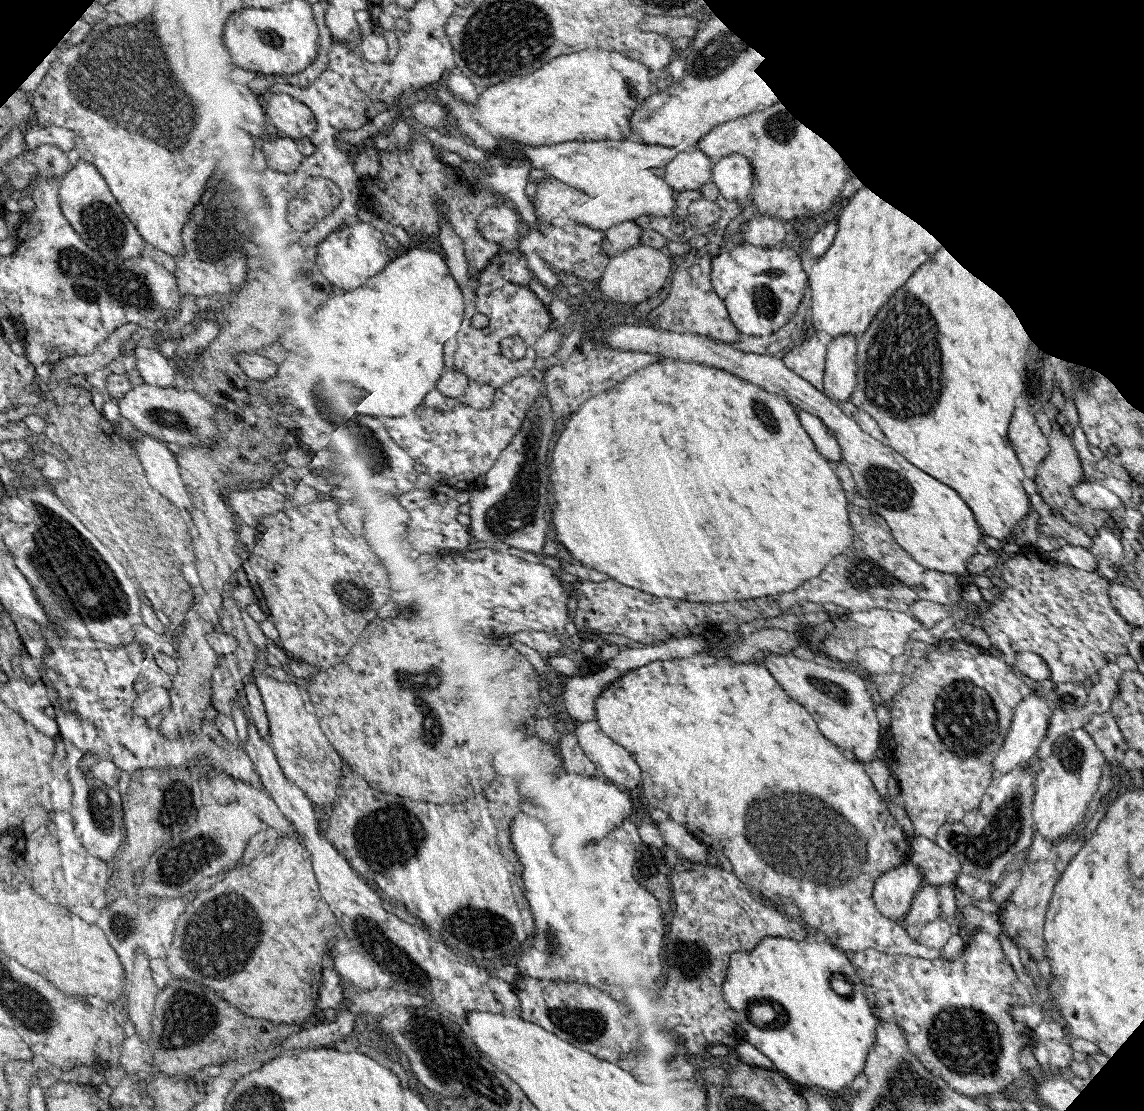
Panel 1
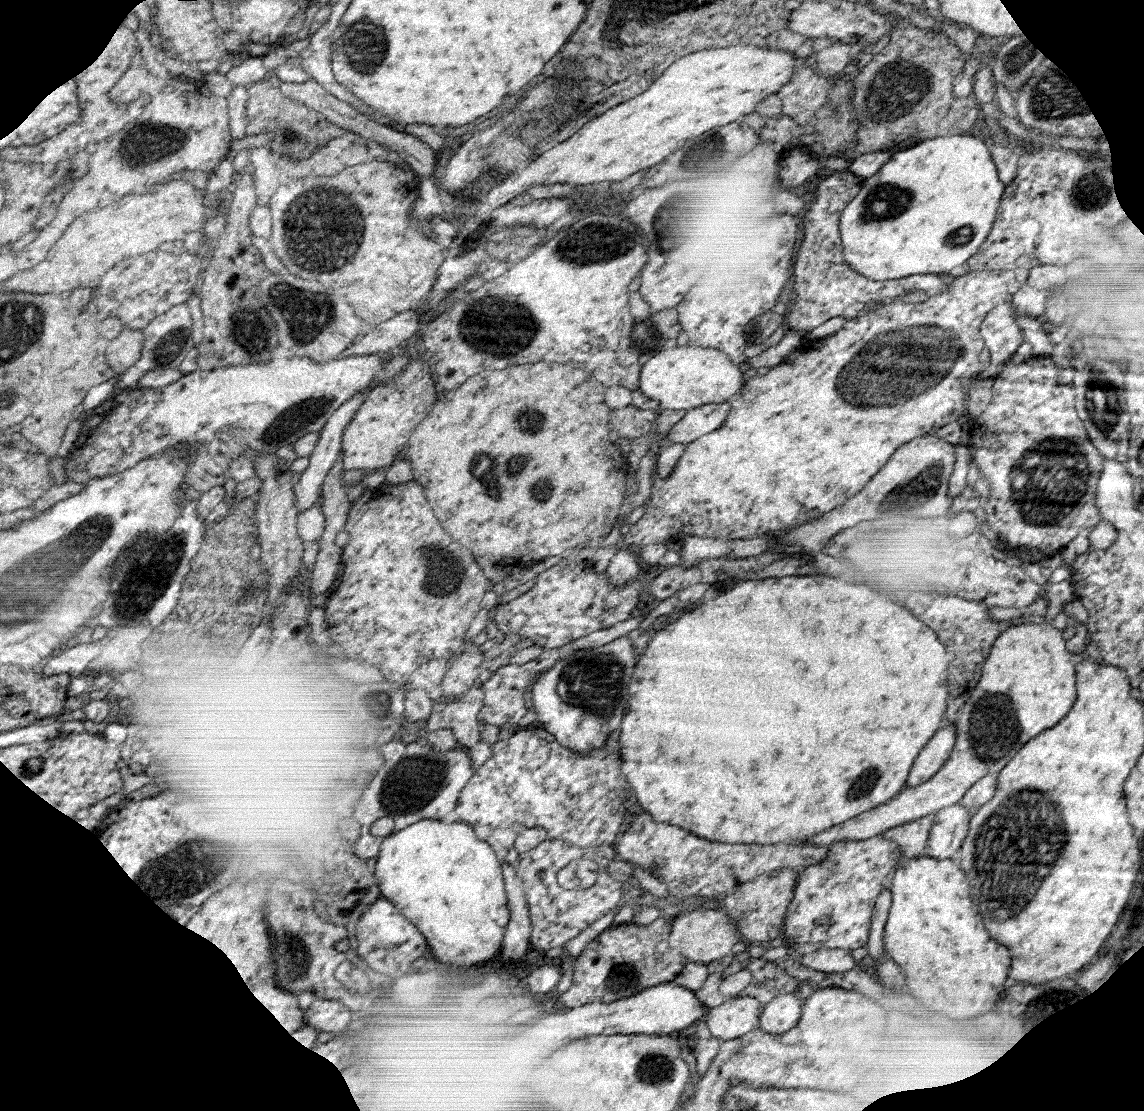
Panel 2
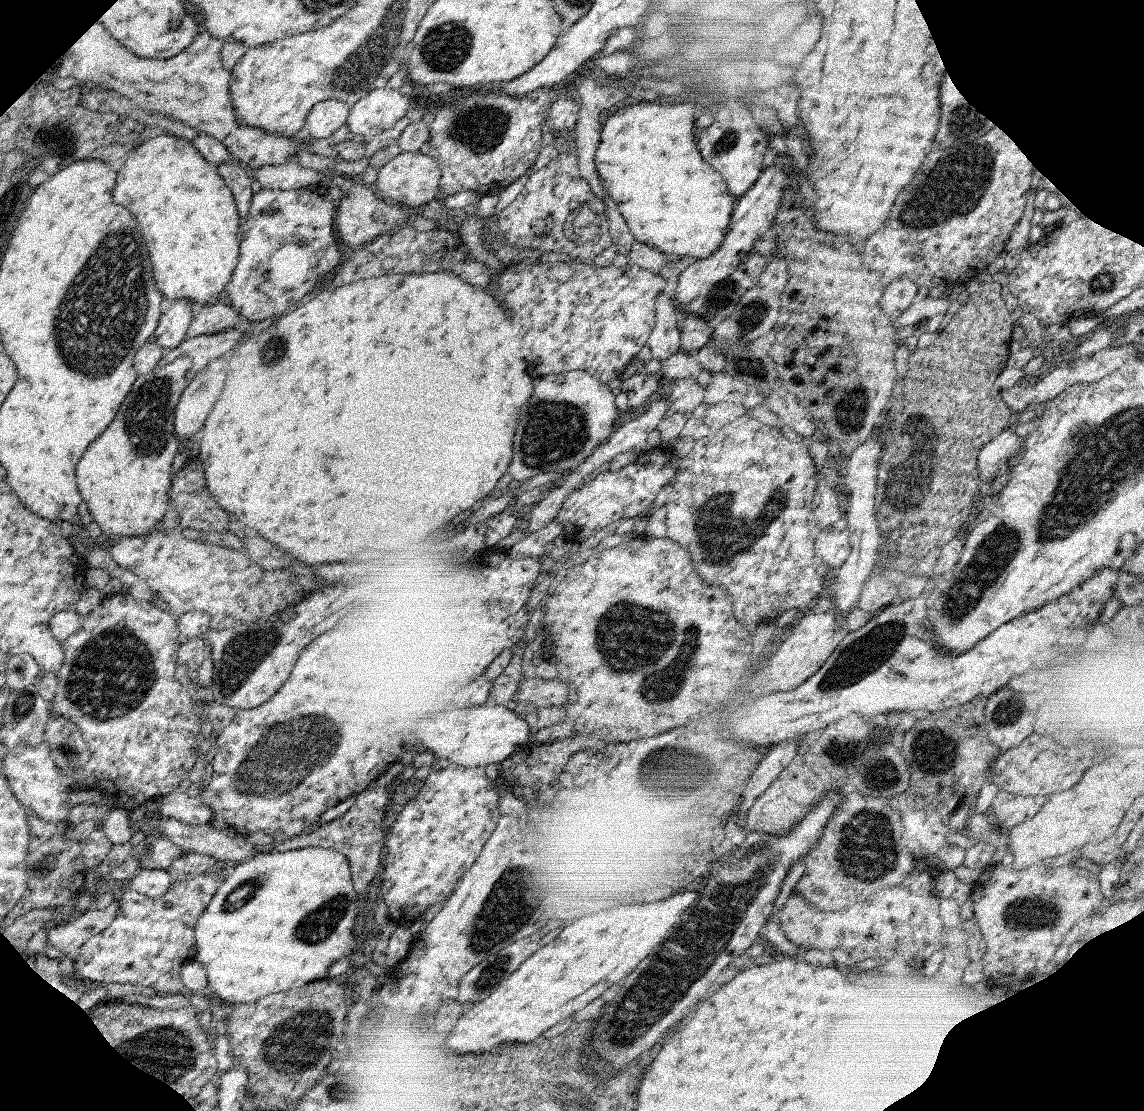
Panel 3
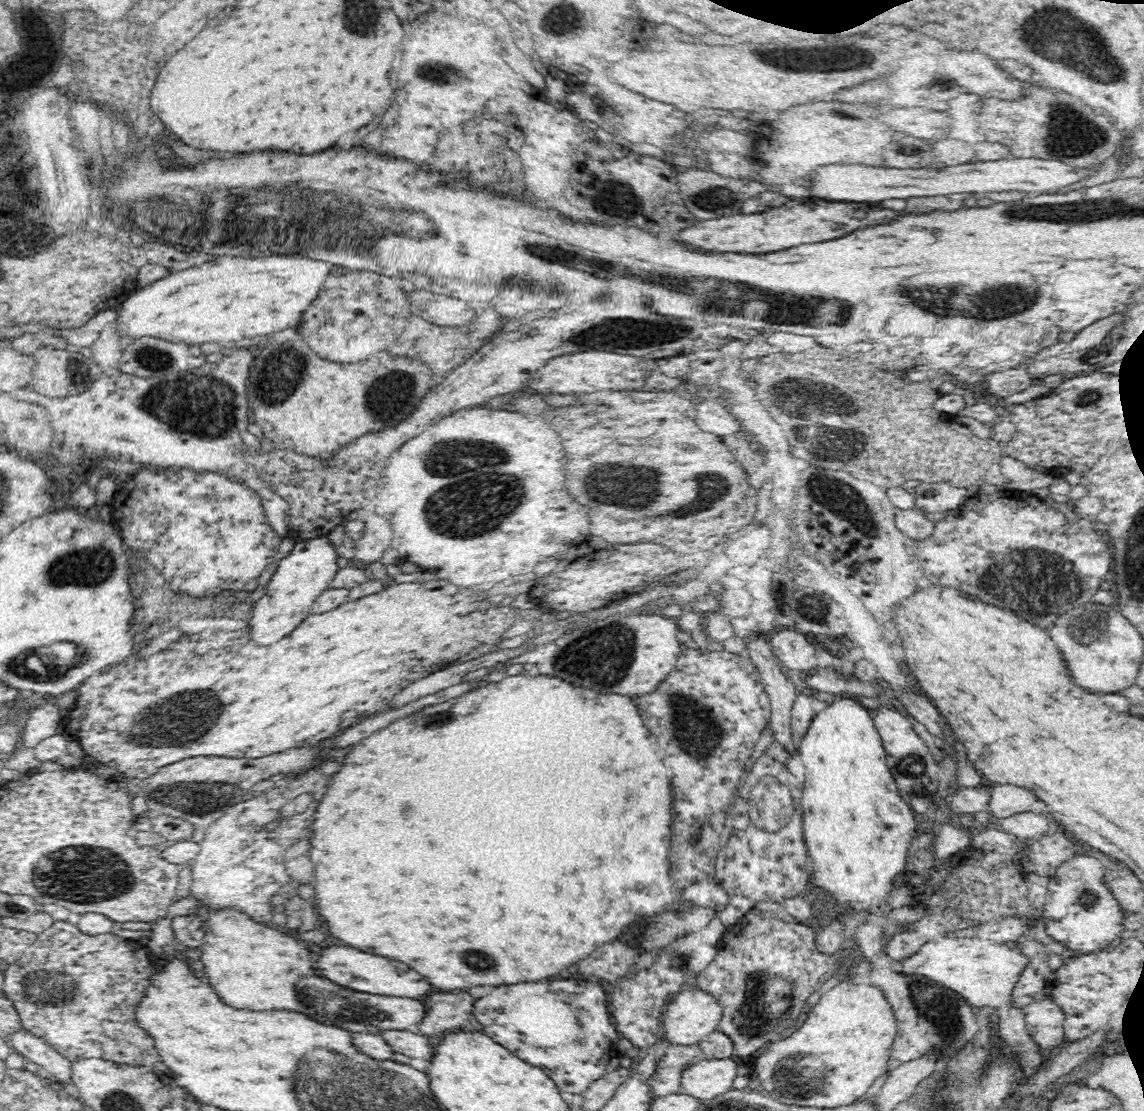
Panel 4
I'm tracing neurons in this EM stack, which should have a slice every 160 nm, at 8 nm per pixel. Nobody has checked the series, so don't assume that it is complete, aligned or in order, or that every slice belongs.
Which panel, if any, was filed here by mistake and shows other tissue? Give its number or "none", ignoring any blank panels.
none

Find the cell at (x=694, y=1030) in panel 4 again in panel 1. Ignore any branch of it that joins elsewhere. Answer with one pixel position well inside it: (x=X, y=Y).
(x=637, y=274)

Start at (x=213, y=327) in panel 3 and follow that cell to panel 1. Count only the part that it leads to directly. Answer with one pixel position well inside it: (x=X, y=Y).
(x=809, y=358)

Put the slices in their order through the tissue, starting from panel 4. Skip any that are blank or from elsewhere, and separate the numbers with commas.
4, 3, 2, 1

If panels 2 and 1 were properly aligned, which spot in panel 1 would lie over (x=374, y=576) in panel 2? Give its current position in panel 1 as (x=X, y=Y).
(x=290, y=596)

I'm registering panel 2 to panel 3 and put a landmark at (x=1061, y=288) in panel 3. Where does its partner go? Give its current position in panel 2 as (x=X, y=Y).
(x=72, y=763)

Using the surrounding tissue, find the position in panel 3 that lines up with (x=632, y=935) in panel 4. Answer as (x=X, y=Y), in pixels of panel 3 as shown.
(x=407, y=263)

